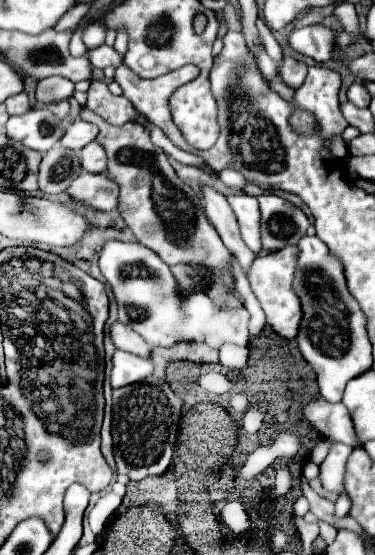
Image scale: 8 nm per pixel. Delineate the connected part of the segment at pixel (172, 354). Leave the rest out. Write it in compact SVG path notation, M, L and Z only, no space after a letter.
M181 342L169 348L155 346L151 350L151 362L155 366L153 374L137 384L113 390L113 452L117 462L117 472L127 474L131 480L143 480L151 474L163 474L171 464L173 446L177 440L179 420L181 420L181 398L165 382L165 368L171 360L191 360L191 362L219 362L217 350L209 348L205 342Z

